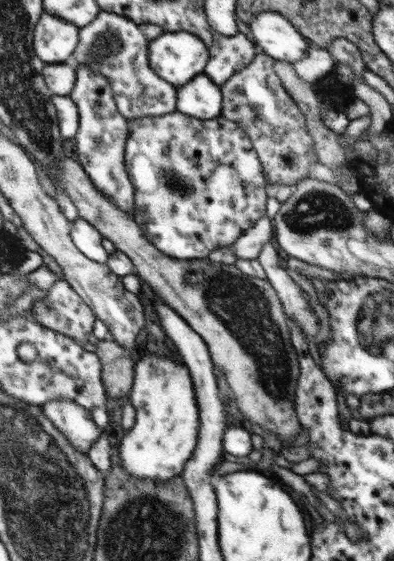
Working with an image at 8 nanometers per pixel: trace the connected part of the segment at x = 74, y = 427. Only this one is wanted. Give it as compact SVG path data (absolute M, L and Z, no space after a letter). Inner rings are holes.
M56 399L41 408L72 445L84 453L88 454L91 446L104 434L104 429L93 421L90 411L75 401Z

